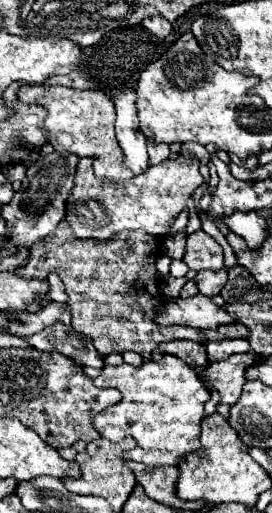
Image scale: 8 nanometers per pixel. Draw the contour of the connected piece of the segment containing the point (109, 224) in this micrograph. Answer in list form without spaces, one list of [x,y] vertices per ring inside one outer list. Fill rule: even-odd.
[[[183,154],[177,160],[165,160],[157,166],[151,166],[147,172],[123,182],[109,182],[97,178],[93,174],[91,164],[93,158],[79,160],[77,184],[71,192],[71,198],[87,198],[87,200],[69,202],[65,214],[65,220],[79,238],[107,240],[121,230],[145,230],[153,236],[163,236],[175,222],[177,214],[187,208],[195,188],[203,184],[203,176],[199,172],[199,160],[191,154]]]

